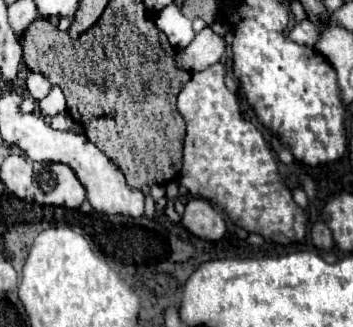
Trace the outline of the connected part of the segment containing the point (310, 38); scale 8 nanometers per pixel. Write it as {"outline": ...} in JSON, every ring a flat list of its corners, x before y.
{"outline":[[303,20,303,22,295,24,295,26,289,30,287,36,289,36,293,42,297,42,297,44,313,46,313,44,317,42,317,38,319,38,319,32,317,32,317,28,315,28,309,20]]}

